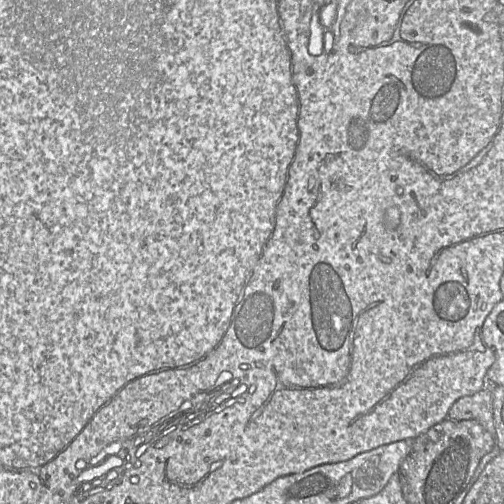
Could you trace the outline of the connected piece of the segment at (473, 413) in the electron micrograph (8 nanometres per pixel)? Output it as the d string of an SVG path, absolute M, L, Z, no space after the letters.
M486 386L473 395L459 398L449 409L448 419L457 421L475 420L496 440L491 389Z

